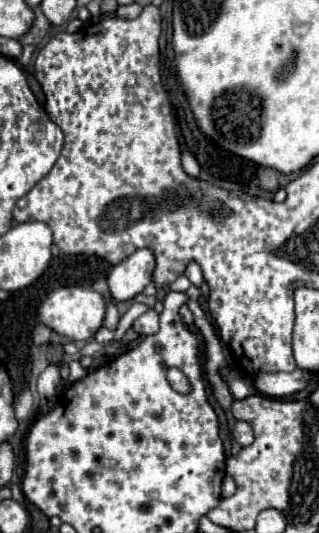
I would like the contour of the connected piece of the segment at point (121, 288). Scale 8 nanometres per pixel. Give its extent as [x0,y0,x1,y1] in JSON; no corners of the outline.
[108,250,154,302]

